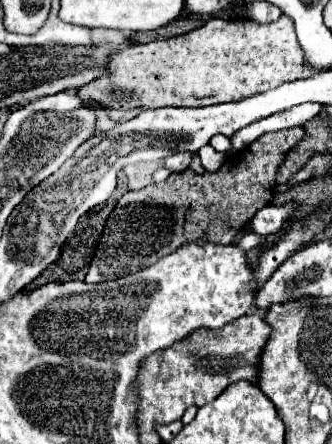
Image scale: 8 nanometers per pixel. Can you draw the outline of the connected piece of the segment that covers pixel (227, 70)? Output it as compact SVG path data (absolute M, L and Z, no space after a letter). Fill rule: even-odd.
M281 16L277 22L265 26L213 18L183 36L149 44L131 44L115 52L107 62L107 70L75 94L83 98L85 106L95 106L95 128L97 132L105 132L115 124L135 118L147 108L199 108L237 102L277 88L283 82L309 76L313 76L313 70L303 66L303 50L297 42L291 18Z

